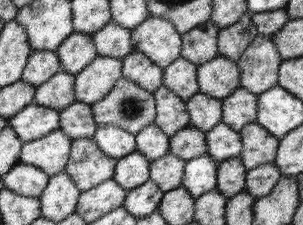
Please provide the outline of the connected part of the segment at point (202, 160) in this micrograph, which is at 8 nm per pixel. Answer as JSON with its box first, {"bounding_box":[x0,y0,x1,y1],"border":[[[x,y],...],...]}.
{"bounding_box":[180,153,219,198],"border":[[[206,153],[186,161],[180,185],[194,198],[210,192],[216,187],[219,163]]]}

